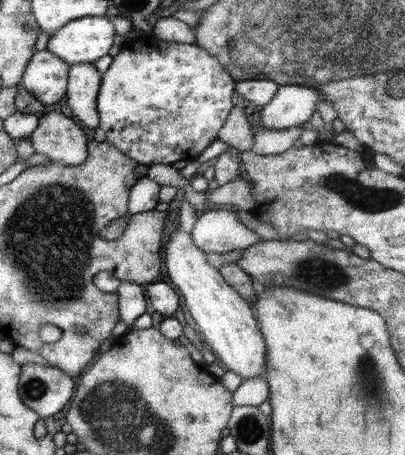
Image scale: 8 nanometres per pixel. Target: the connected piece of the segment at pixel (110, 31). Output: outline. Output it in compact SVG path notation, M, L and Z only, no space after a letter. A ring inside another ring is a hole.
M105 16L84 17L55 30L45 49L68 65L93 64L116 43L114 25Z

